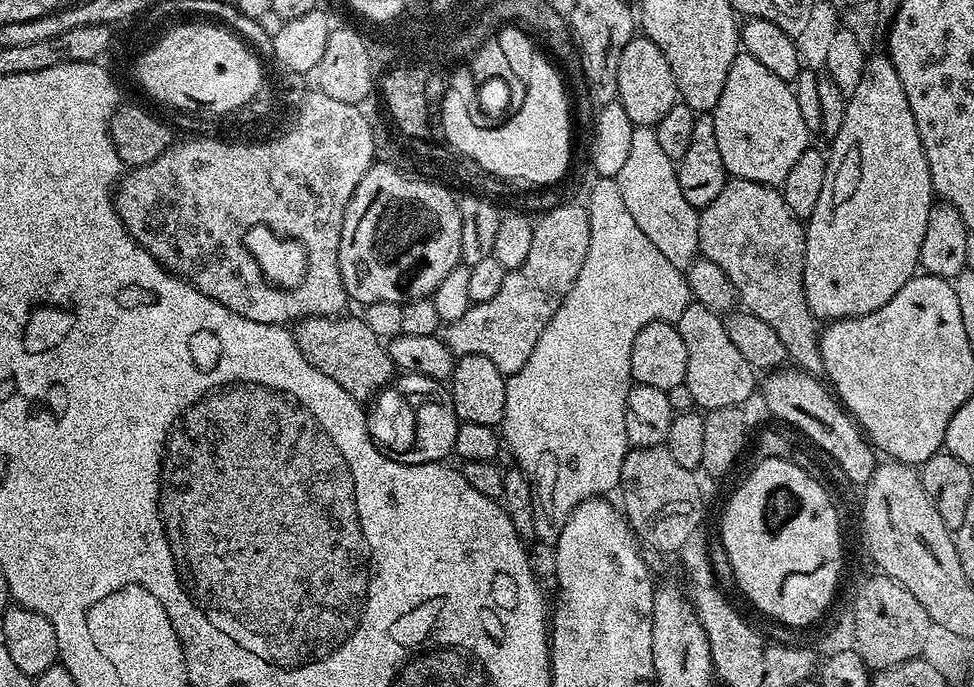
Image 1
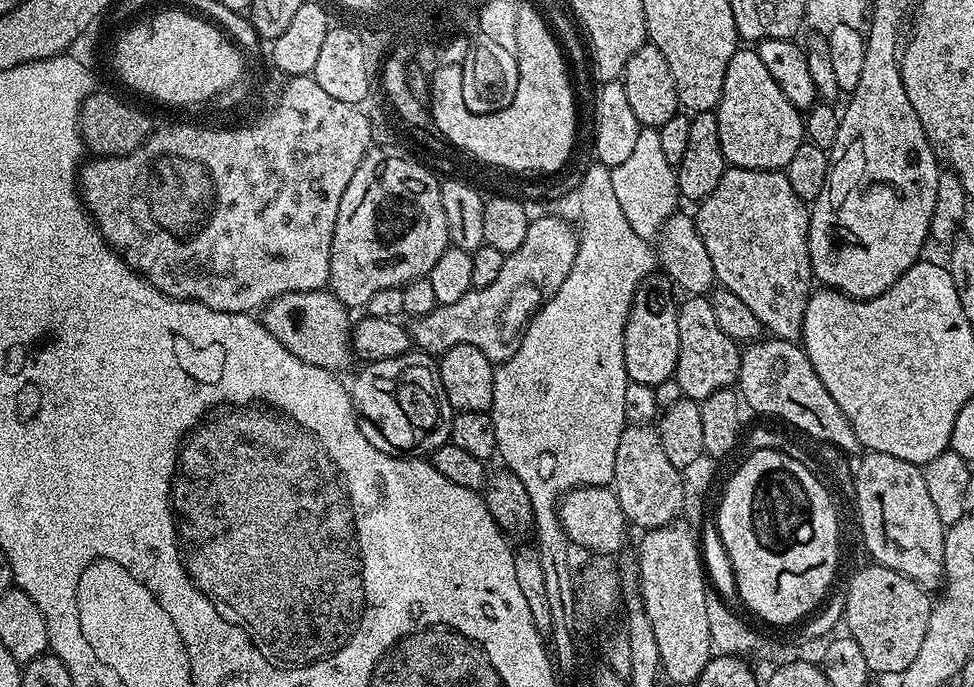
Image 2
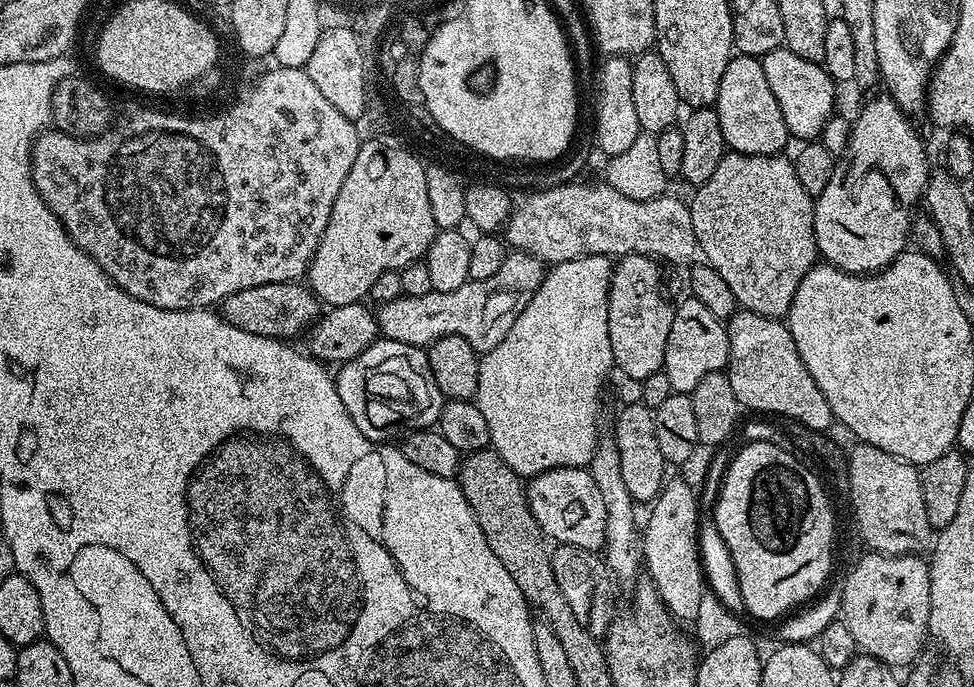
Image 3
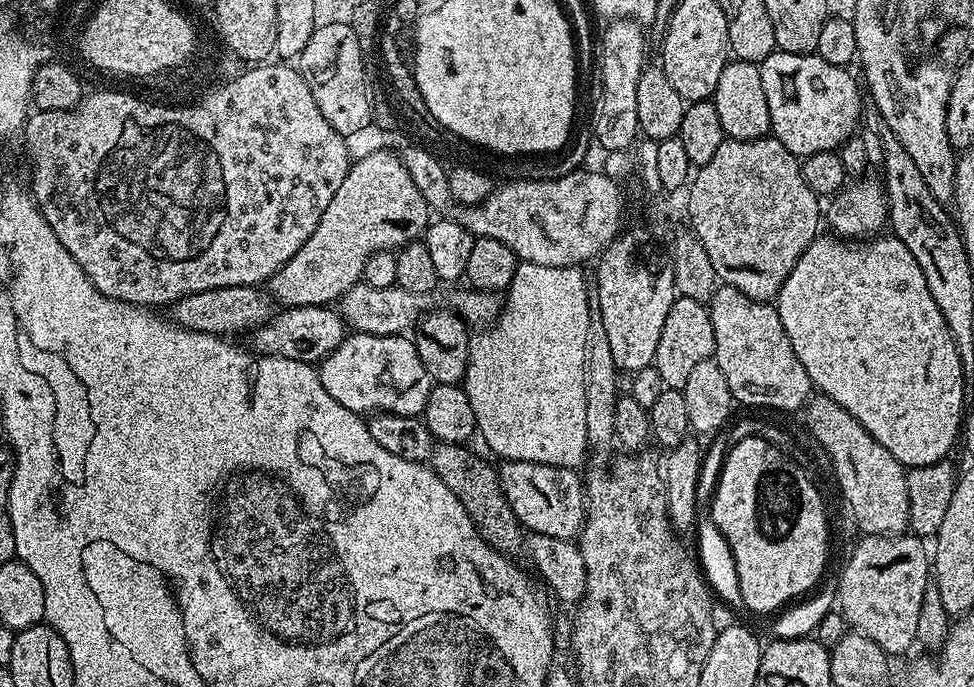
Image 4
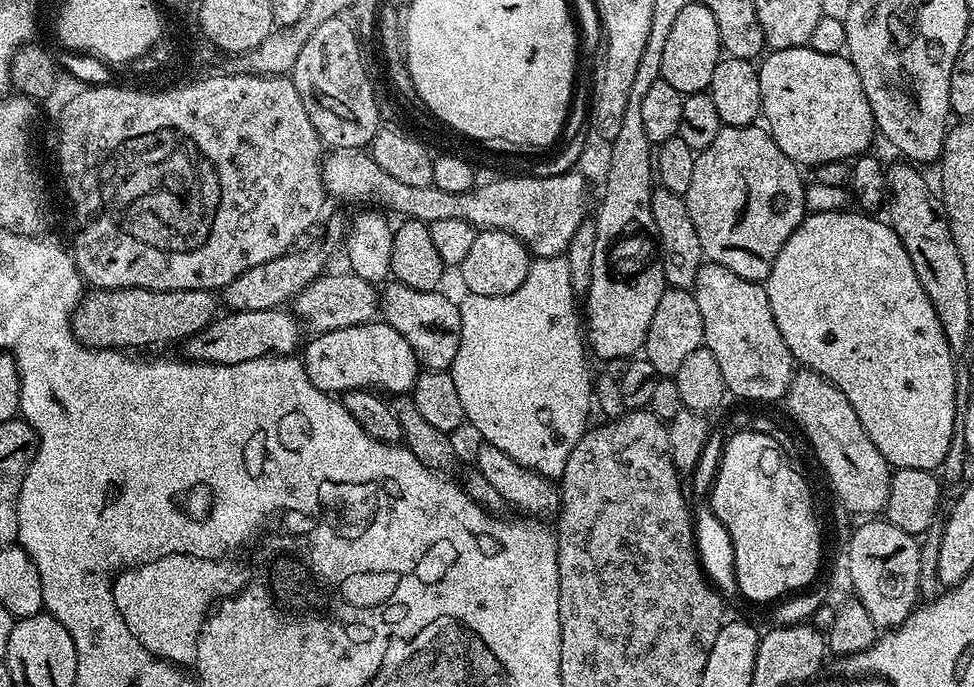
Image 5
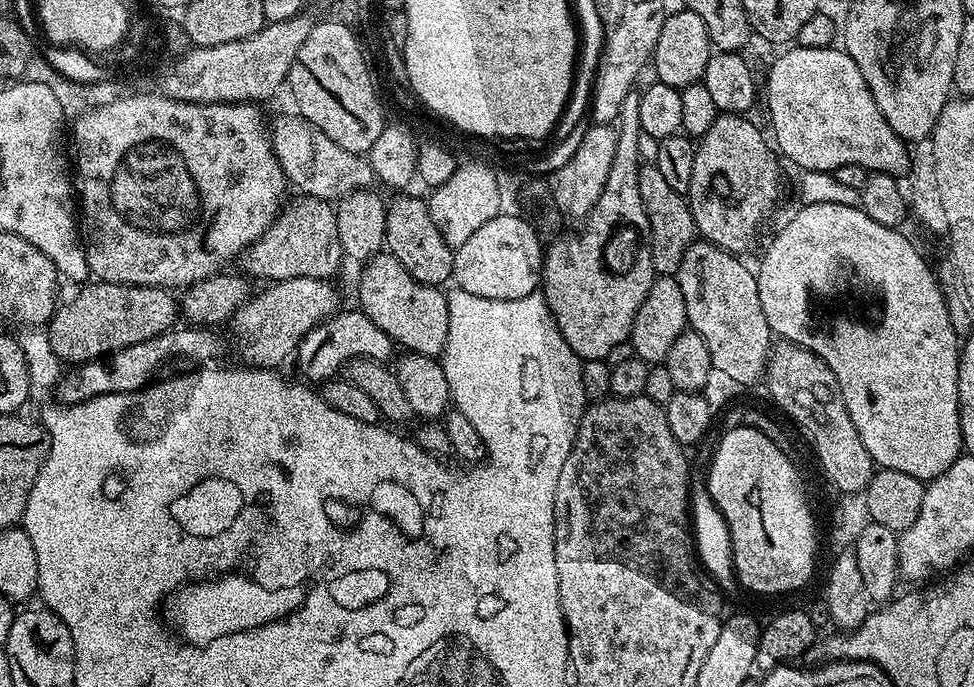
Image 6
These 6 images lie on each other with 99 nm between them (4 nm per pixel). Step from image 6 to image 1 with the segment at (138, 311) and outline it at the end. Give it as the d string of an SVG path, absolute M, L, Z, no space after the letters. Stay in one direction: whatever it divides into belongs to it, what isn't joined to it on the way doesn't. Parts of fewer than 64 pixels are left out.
M359 315L347 316L306 316L295 321L294 335L298 350L302 350L310 366L322 370L326 378L334 378L346 394L364 402L392 383L394 365L382 337L374 334Z

